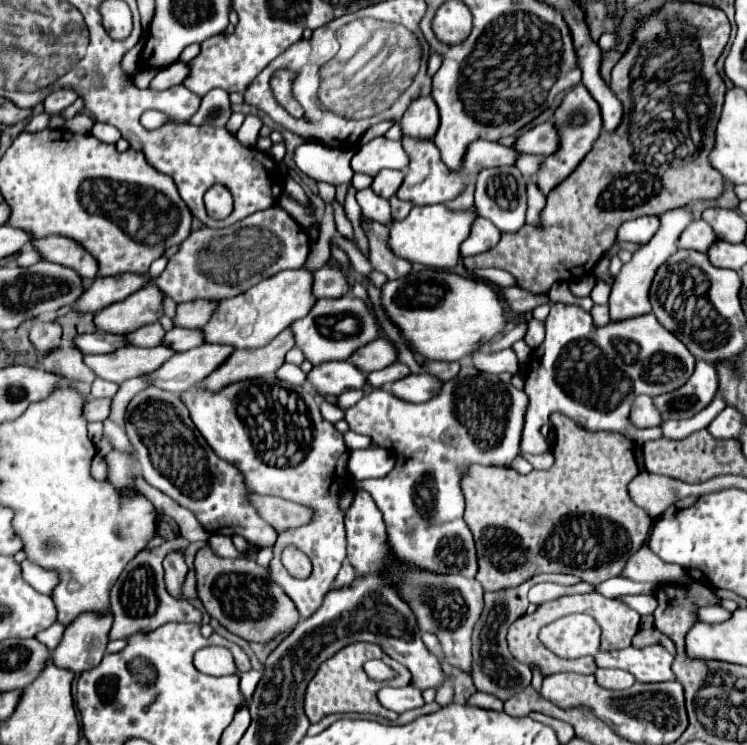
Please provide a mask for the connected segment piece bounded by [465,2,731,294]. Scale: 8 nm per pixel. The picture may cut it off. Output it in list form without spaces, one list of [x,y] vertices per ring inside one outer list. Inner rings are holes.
[[[667,2],[663,6],[663,10],[659,10],[657,14],[651,14],[635,32],[635,42],[633,46],[627,50],[627,54],[619,60],[619,64],[613,68],[613,74],[611,74],[611,90],[617,90],[615,96],[621,100],[623,104],[623,118],[621,118],[621,124],[617,126],[617,130],[613,132],[607,132],[603,130],[599,134],[599,138],[595,140],[591,152],[587,154],[585,160],[581,160],[581,164],[573,170],[573,174],[569,178],[565,178],[557,188],[553,188],[547,196],[547,206],[545,210],[541,212],[541,222],[543,222],[543,228],[533,228],[533,226],[523,226],[519,232],[515,234],[503,234],[499,244],[483,254],[477,254],[477,256],[469,256],[465,258],[465,266],[467,268],[501,268],[501,270],[507,270],[511,272],[519,286],[525,288],[525,290],[531,290],[535,294],[539,292],[549,292],[549,288],[553,286],[553,282],[559,282],[559,280],[579,280],[583,276],[589,276],[595,268],[595,264],[603,258],[603,254],[613,246],[615,242],[615,236],[617,236],[617,228],[625,222],[625,220],[633,220],[633,218],[639,218],[639,216],[647,216],[647,214],[663,214],[667,210],[673,210],[673,208],[681,208],[681,206],[691,206],[693,202],[697,200],[713,200],[713,198],[719,198],[725,190],[725,182],[723,182],[723,176],[709,164],[709,152],[713,150],[715,146],[715,126],[719,122],[719,116],[721,116],[721,106],[723,106],[723,96],[725,96],[725,84],[723,84],[723,78],[719,76],[717,72],[717,58],[721,56],[727,40],[729,40],[729,32],[731,32],[731,26],[729,26],[729,20],[725,16],[725,12],[721,12],[719,8],[713,8],[713,6],[703,6],[703,4],[693,4],[693,2],[687,2],[687,4],[681,4],[681,2]],[[675,84],[689,84],[687,88],[687,94],[685,94],[685,102],[677,102],[673,104],[671,100],[675,100],[675,96],[671,96],[671,88]]]

